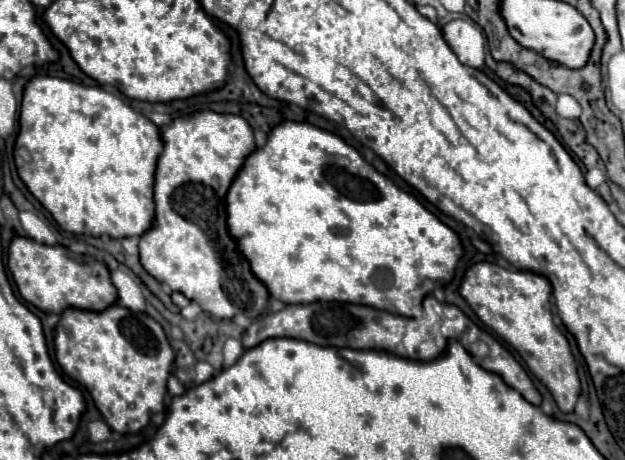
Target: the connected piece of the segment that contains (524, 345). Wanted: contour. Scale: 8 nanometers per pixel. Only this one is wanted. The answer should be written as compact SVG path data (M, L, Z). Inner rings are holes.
M478 262L464 272L458 292L488 328L518 350L530 372L552 392L558 408L572 412L580 394L580 380L568 340L552 322L552 286L546 276L530 270L508 270L492 262Z

